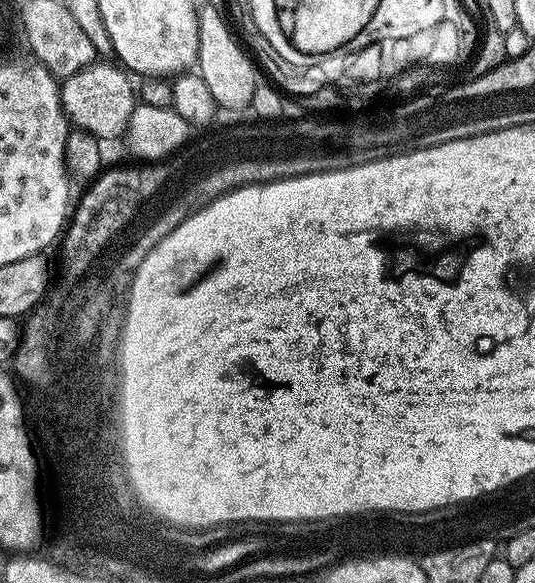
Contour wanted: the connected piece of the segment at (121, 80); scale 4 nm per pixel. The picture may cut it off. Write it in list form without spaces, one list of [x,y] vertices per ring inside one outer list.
[[[96,63],[62,78],[59,91],[59,102],[63,104],[63,113],[68,122],[75,129],[84,129],[86,133],[98,137],[103,143],[114,137],[122,138],[126,134],[131,113],[137,104],[137,93],[133,85],[131,89],[132,78],[118,64],[107,64],[111,63]]]

